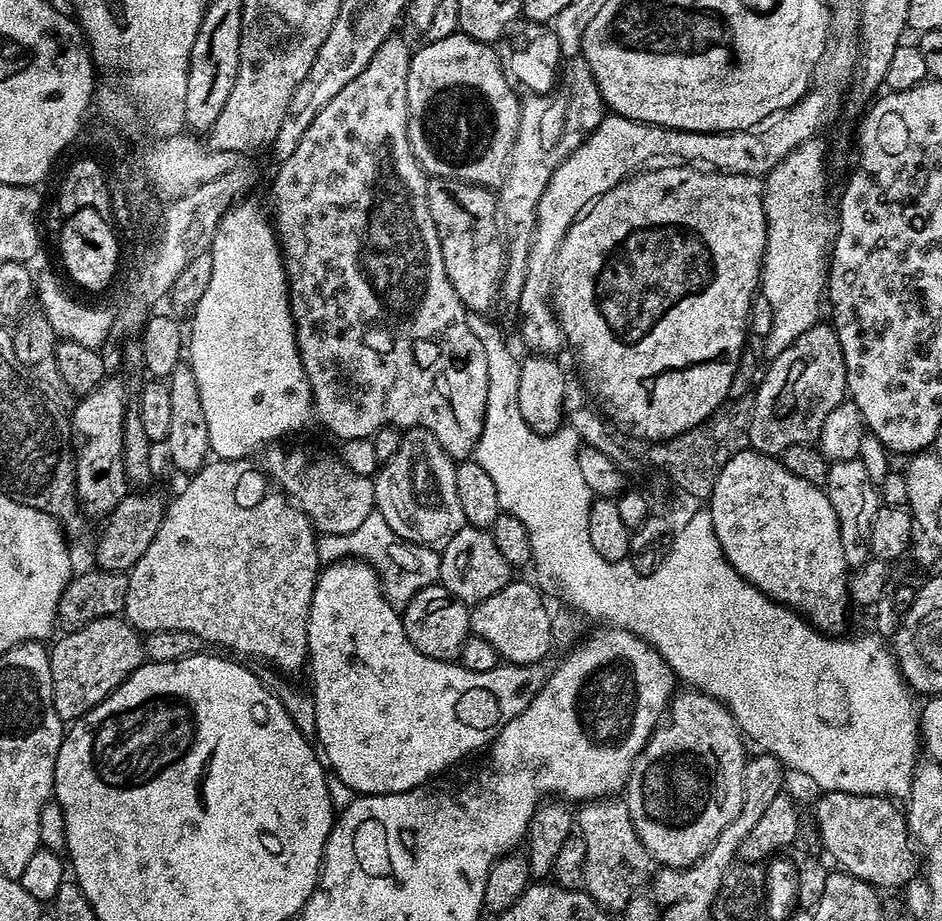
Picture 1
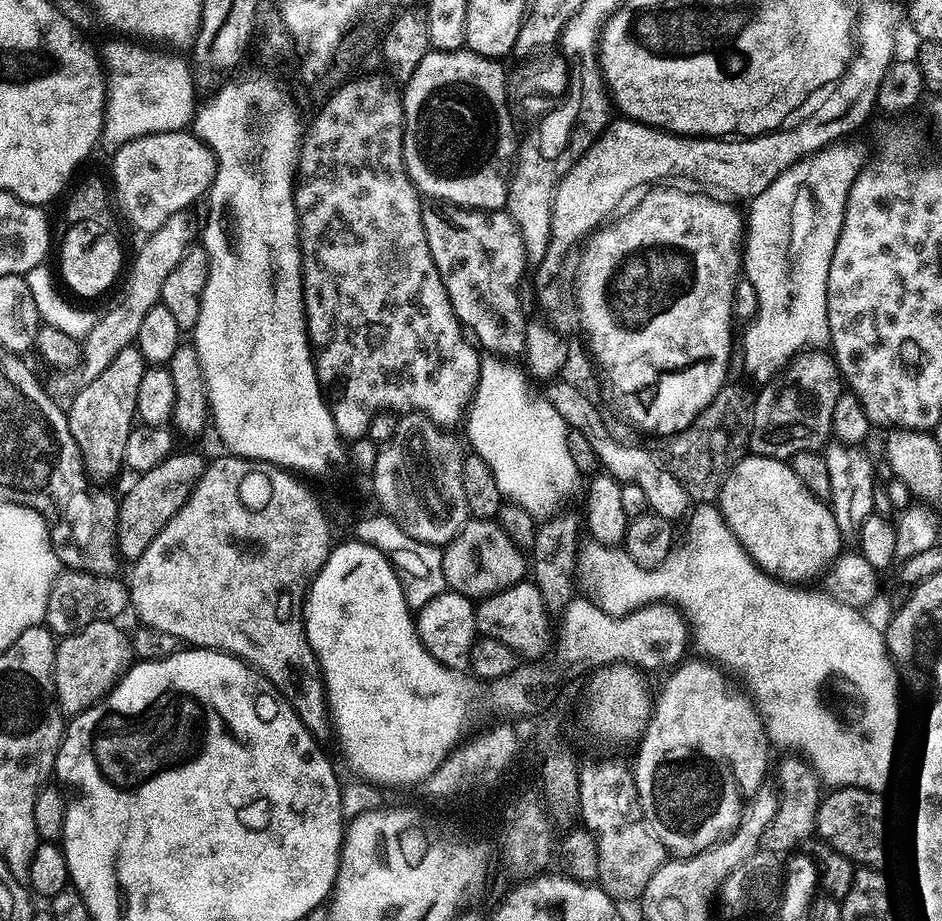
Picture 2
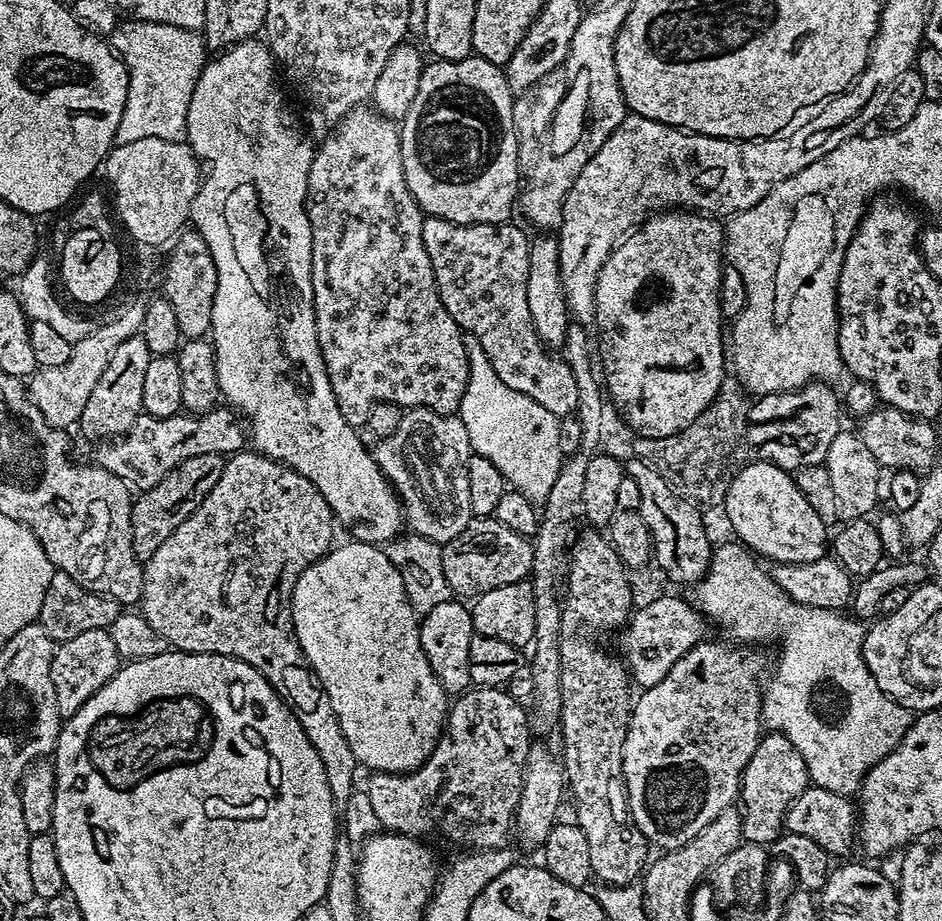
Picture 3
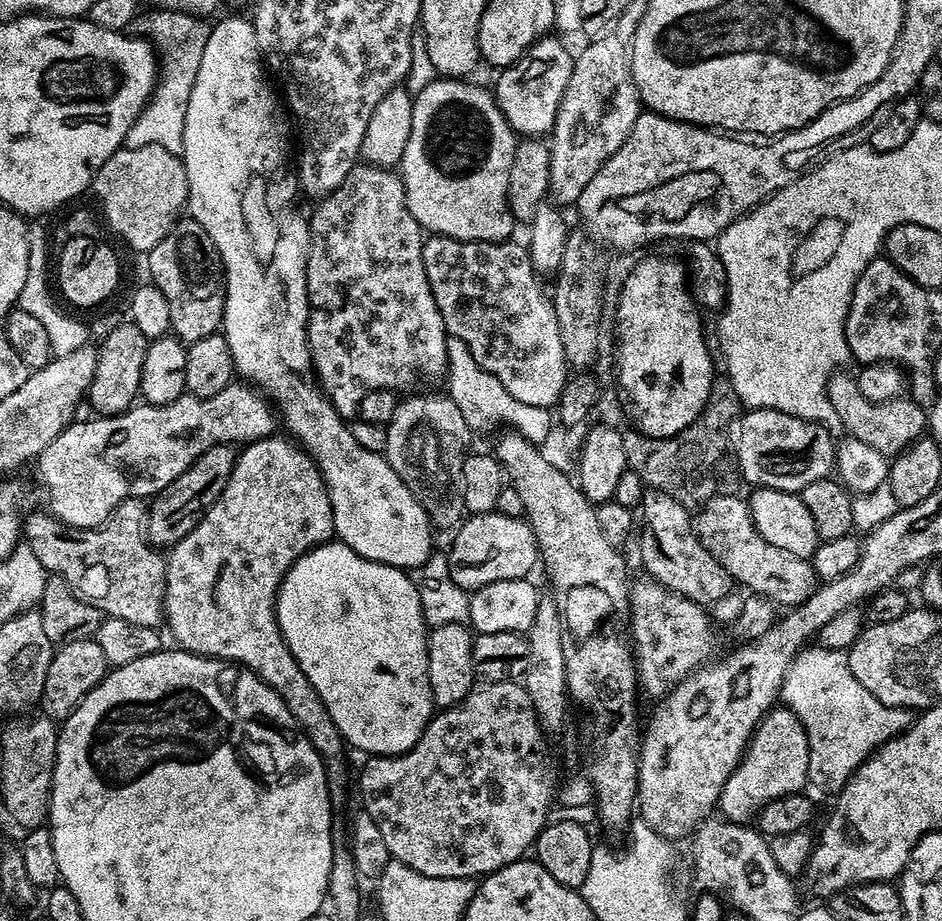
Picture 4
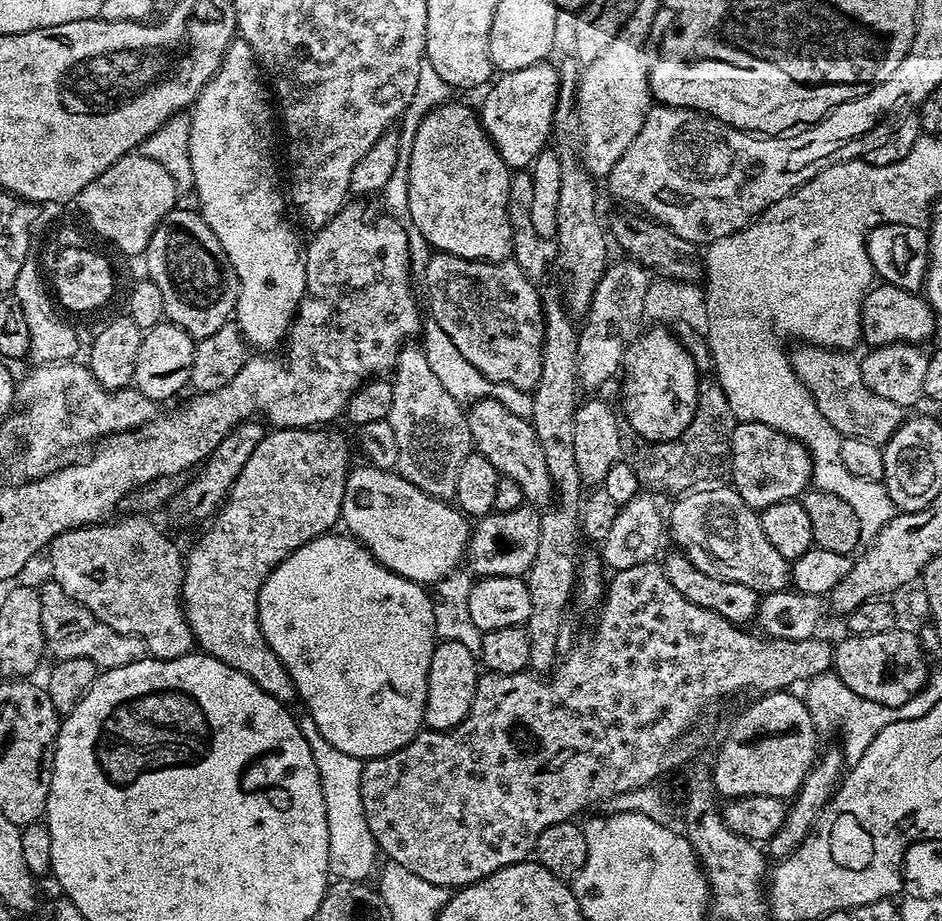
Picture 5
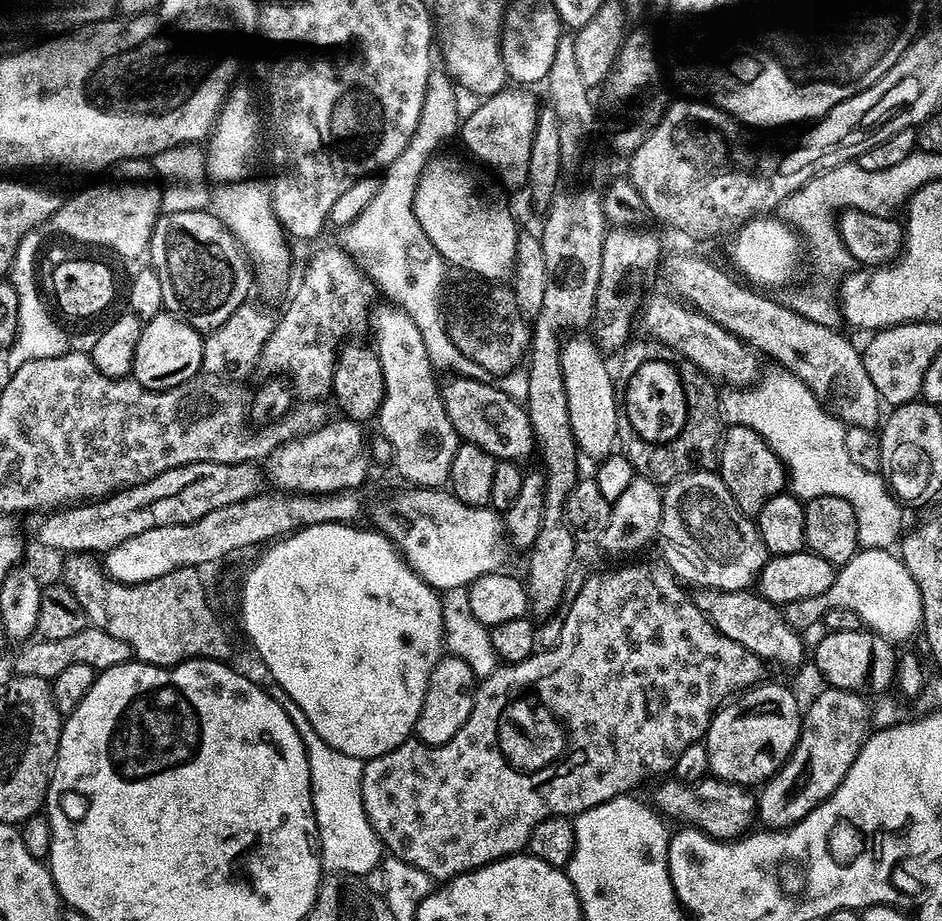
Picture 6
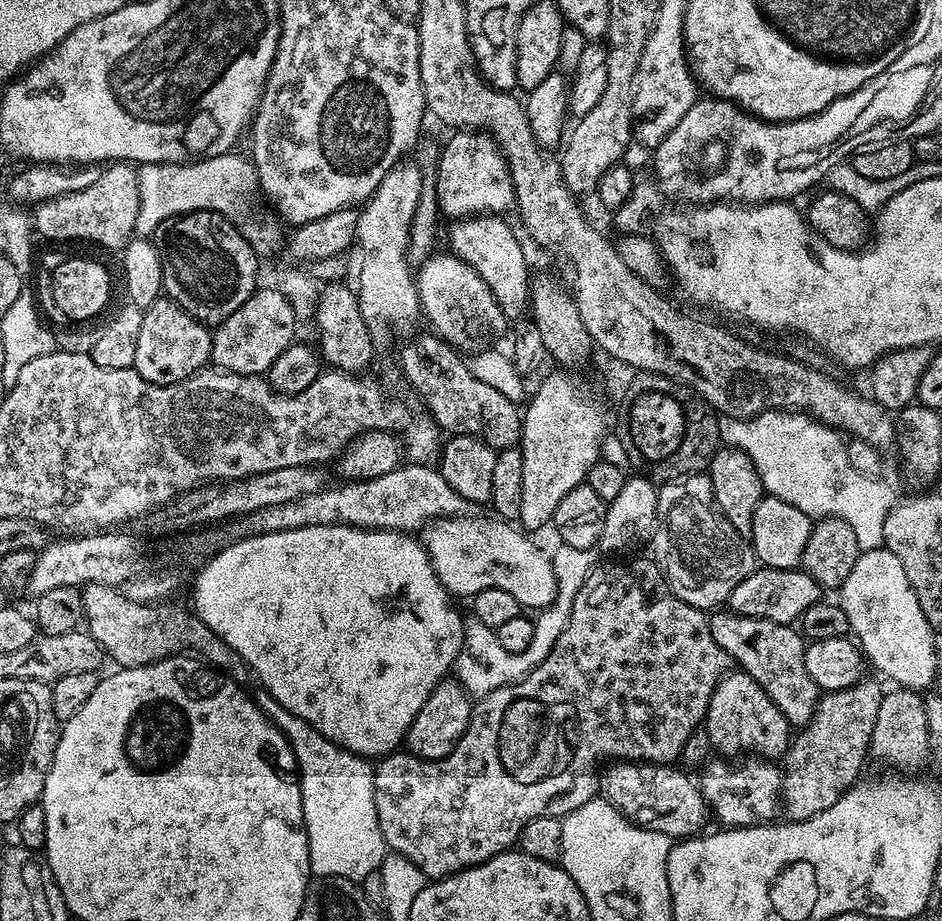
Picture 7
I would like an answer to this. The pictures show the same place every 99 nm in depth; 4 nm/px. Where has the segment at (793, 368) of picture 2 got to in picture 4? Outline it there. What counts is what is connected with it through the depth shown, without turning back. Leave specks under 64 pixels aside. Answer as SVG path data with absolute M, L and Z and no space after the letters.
M754 408L745 411L738 421L738 431L734 436L734 463L739 475L756 488L773 488L783 492L799 493L810 482L825 479L833 471L836 462L837 441L827 432L823 423L803 420L790 414L782 414L769 408Z

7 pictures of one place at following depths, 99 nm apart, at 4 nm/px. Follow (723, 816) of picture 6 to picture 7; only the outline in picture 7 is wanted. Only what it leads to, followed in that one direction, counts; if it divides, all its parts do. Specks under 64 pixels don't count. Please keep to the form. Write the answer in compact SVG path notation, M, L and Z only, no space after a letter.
M612 762L607 765L603 769L602 772L602 796L603 799L609 800L610 803L614 805L615 808L617 808L621 814L625 816L625 818L628 819L628 821L631 824L638 825L639 828L649 828L650 830L654 830L655 832L661 832L662 834L666 834L667 836L673 837L673 838L691 838L697 834L703 833L705 831L704 823L707 822L707 820L710 820L710 809L708 807L708 803L704 800L703 794L700 792L700 786L699 783L695 779L692 780L690 777L687 776L687 771L681 770L682 772L679 772L678 769L676 769L676 766L673 766L672 764L650 764L647 762Z

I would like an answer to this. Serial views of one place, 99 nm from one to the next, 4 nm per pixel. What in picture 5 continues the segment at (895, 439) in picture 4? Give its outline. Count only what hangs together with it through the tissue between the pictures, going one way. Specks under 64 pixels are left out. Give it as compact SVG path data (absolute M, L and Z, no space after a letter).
M803 342L791 349L790 359L796 377L806 386L806 390L814 398L822 418L834 426L841 437L853 436L866 438L866 442L874 442L883 446L896 433L898 426L906 419L906 410L887 398L878 398L866 382L862 382L860 361L851 351L839 348L823 348L817 344Z

